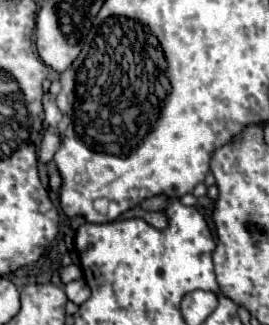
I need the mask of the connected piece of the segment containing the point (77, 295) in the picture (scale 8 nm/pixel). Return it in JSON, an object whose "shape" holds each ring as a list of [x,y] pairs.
{"shape":[[[75,280],[75,282],[69,282],[69,284],[65,286],[65,294],[67,294],[67,298],[69,298],[71,302],[83,304],[83,302],[89,298],[91,290],[89,290],[89,286],[85,284],[85,280]]]}

